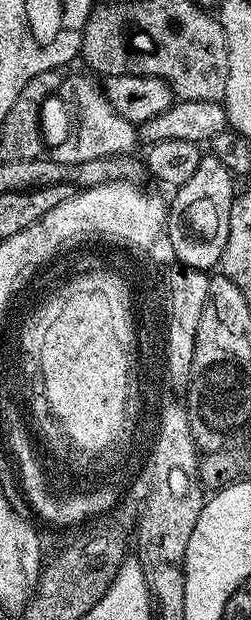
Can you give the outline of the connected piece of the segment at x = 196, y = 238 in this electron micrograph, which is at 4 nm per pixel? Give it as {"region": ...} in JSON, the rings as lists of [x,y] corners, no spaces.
{"region":[[[212,154],[202,155],[199,170],[187,178],[172,193],[167,208],[167,240],[177,255],[176,263],[187,268],[213,270],[220,265],[221,255],[227,246],[227,230],[231,222],[231,206],[235,189],[233,173]]]}

